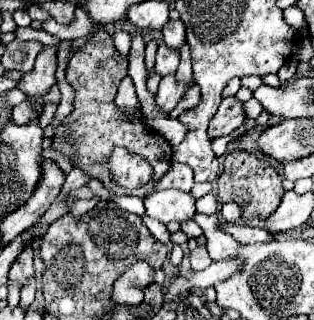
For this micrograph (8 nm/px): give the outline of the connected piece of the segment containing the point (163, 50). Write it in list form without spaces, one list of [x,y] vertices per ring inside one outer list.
[[[164,43],[158,47],[156,53],[156,65],[154,65],[154,73],[158,73],[160,77],[166,75],[174,75],[178,69],[178,61],[180,61],[180,53],[172,51],[168,47],[164,47]]]

